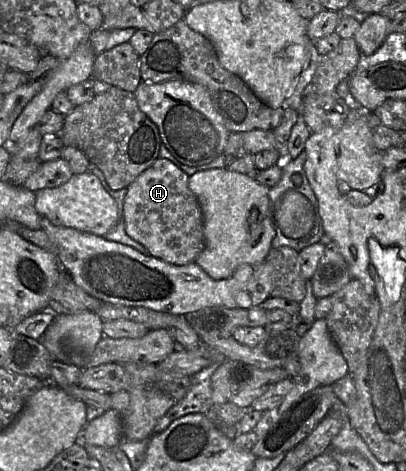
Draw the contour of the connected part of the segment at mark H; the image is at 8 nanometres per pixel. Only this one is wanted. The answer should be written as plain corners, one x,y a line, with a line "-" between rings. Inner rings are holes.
157,158
126,190
123,221
126,233
148,249
148,254
169,263
184,265
194,262
205,247
204,218
200,205
189,189
189,175
165,158

